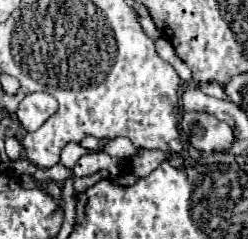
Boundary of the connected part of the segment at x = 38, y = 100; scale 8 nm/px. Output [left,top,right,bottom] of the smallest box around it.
[16,93,58,131]

